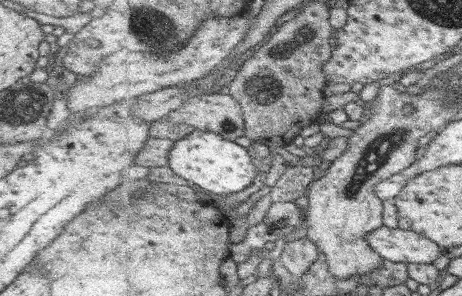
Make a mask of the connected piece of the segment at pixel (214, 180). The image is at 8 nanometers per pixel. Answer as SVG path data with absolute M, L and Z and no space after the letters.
M195 129L192 134L175 142L172 152L170 152L169 167L173 172L185 179L187 182L194 183L198 187L210 192L211 194L229 195L246 190L253 180L258 176L256 165L252 164L252 158L248 154L247 148L236 144L233 140L227 139L220 133Z

